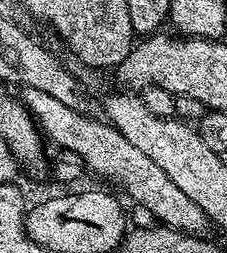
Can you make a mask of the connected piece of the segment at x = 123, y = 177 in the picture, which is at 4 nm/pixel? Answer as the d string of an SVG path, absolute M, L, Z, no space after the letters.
M20 89L19 99L30 116L37 121L50 145L72 150L79 154L79 158L83 158L90 173L93 171L107 180L121 184L122 190L139 207L146 208L157 219L154 221L158 225L190 234L204 233L204 228L210 227L211 221L203 214L203 210L199 210L199 206L195 206L195 202L191 202L191 198L187 198L187 194L183 194L183 190L179 190L179 186L175 186L175 182L171 182L171 178L163 174L163 169L156 162L151 162L147 154L143 154L143 150L136 148L132 142L127 142L118 128L104 119L92 120L91 117L84 116L84 111L58 102L56 98L51 98L51 94L43 94L43 90Z

